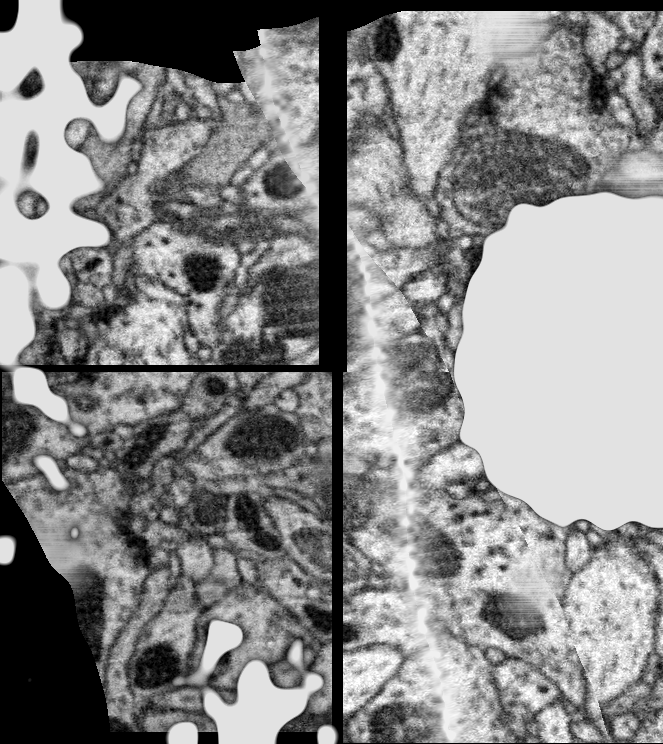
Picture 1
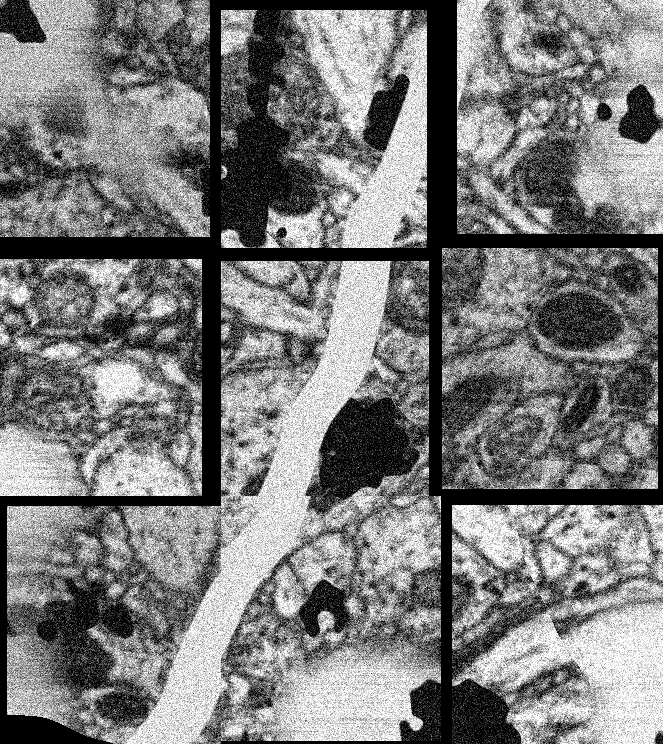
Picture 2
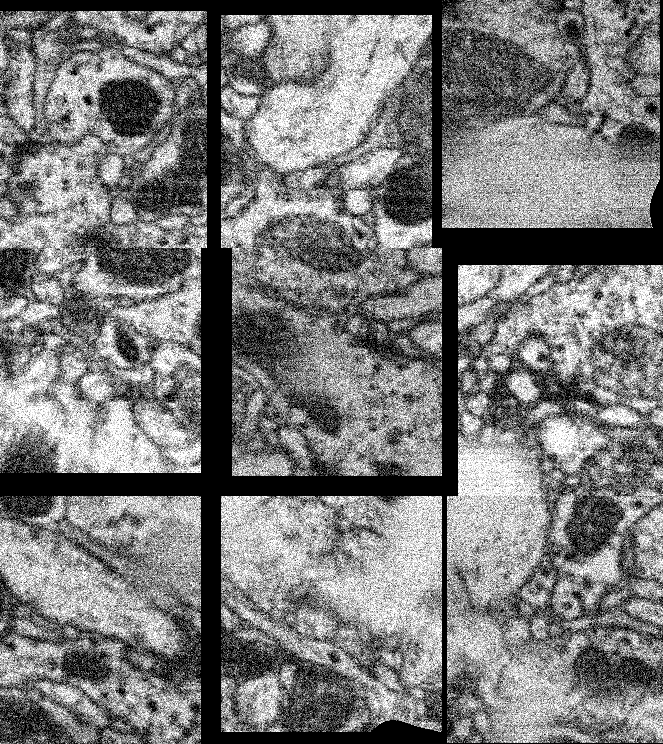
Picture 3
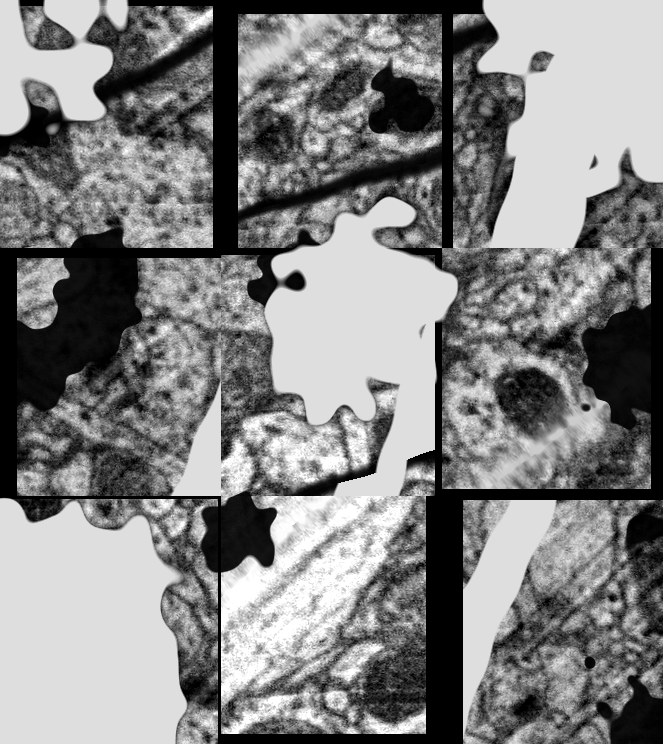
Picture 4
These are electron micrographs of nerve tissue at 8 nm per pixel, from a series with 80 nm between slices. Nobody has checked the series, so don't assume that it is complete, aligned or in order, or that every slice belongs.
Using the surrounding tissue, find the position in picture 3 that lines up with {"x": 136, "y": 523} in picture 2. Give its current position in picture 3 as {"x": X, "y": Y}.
{"x": 527, "y": 563}

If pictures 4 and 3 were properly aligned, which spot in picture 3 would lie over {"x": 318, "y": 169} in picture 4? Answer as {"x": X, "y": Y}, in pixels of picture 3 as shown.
{"x": 44, "y": 308}

